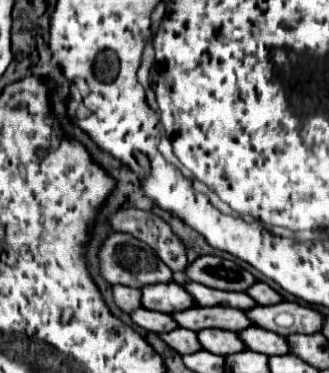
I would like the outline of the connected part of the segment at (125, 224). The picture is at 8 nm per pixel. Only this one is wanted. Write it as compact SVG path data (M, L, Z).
M119 209L111 213L107 221L115 231L131 233L139 241L147 243L171 271L183 271L187 267L183 243L161 217L139 209Z

